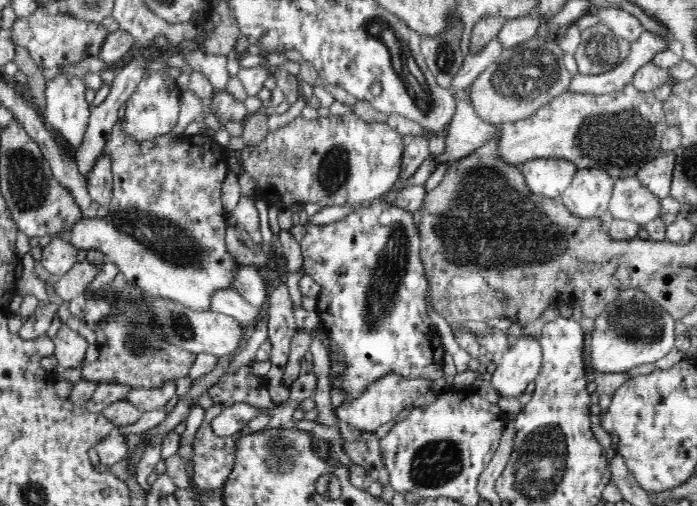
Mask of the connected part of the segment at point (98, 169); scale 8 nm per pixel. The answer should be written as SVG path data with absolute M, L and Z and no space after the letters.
M110 155L98 156L92 172L85 177L91 202L100 205L108 205L113 196L113 174L111 169Z

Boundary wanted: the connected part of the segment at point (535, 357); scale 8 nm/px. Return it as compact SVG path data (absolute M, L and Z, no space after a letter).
M522 334L504 354L497 358L492 387L501 397L520 396L536 380L542 366L540 341Z

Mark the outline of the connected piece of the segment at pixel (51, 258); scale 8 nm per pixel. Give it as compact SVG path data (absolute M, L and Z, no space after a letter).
M52 237L52 241L42 250L42 266L52 275L66 275L77 263L77 250L67 240Z

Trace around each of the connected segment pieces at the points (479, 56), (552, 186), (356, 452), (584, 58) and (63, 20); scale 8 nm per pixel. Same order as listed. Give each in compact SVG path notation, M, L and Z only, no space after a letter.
M496 36L480 52L467 56L463 60L462 68L452 77L450 89L455 92L468 87L481 72L484 72L485 68L488 68L489 64L492 64L502 54L503 50Z
M558 157L530 159L520 169L529 190L548 199L560 198L577 171L574 163Z
M364 431L356 442L346 440L342 444L344 450L337 450L346 453L357 465L368 471L374 482L380 482L384 487L389 482L389 472L382 463L379 444L374 431Z
M602 22L581 32L581 43L574 57L578 72L602 74L612 70L629 55L631 45L612 33Z
M40 6L24 18L17 18L12 26L10 40L28 49L30 57L40 69L50 68L55 70L62 64L82 62L86 59L96 59L100 48L109 36L106 26L102 23L78 20L67 13L59 11L51 14L47 8Z

